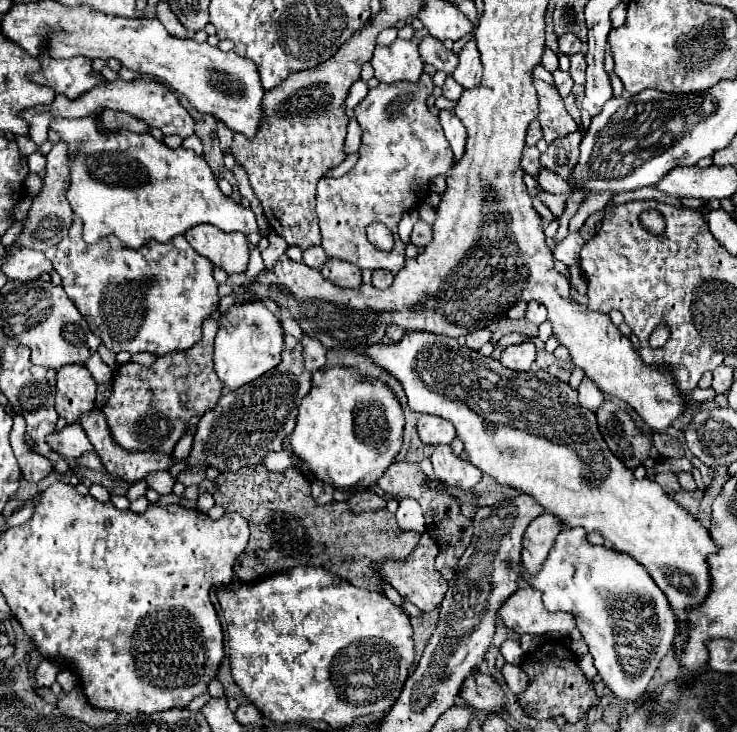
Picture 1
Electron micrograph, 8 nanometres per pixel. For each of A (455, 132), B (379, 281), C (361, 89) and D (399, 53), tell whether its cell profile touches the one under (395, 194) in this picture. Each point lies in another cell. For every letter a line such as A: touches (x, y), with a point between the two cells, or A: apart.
A: touches (446, 138)
B: touches (385, 269)
C: touches (362, 99)
D: touches (403, 80)

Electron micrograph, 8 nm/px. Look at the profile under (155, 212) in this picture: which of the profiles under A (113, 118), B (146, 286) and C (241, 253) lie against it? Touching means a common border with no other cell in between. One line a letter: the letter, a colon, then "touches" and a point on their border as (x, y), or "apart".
A: touches (117, 130)
B: touches (120, 239)
C: touches (216, 227)

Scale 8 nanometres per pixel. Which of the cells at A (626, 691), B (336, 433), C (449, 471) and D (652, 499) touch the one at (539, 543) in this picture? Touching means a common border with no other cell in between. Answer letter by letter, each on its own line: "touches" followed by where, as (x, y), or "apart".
A: touches (545, 558)
B: apart
C: apart
D: touches (556, 516)

